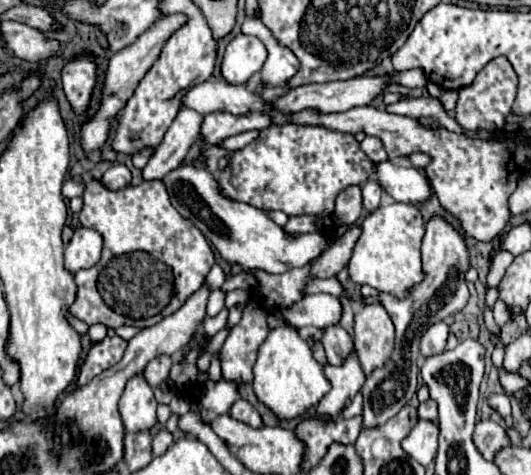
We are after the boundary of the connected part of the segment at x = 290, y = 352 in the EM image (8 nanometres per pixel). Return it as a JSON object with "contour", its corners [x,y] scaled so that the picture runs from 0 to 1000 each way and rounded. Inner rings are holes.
{"contour":[[[531,682],[508,695],[497,724],[486,733],[486,754],[478,766],[475,817],[490,846],[512,859],[527,880],[550,884],[576,872],[603,838],[621,821],[621,804],[610,792],[606,771],[591,758],[580,720],[565,707],[561,691]]]}

